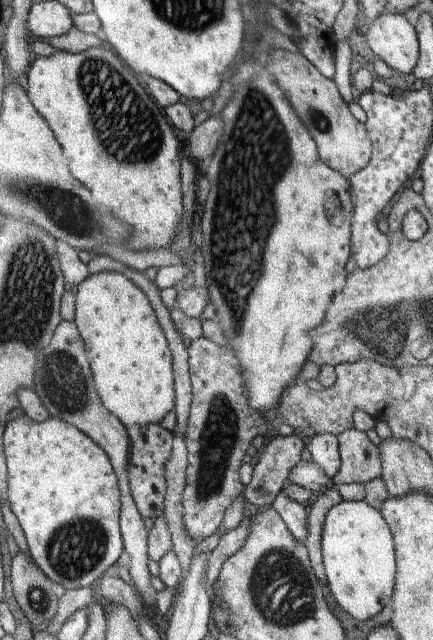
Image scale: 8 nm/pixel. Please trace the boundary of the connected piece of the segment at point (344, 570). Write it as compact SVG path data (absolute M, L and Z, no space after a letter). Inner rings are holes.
M342 501L325 516L321 553L328 588L334 600L355 619L374 619L390 602L397 571L395 544L390 527L379 510L364 501Z

